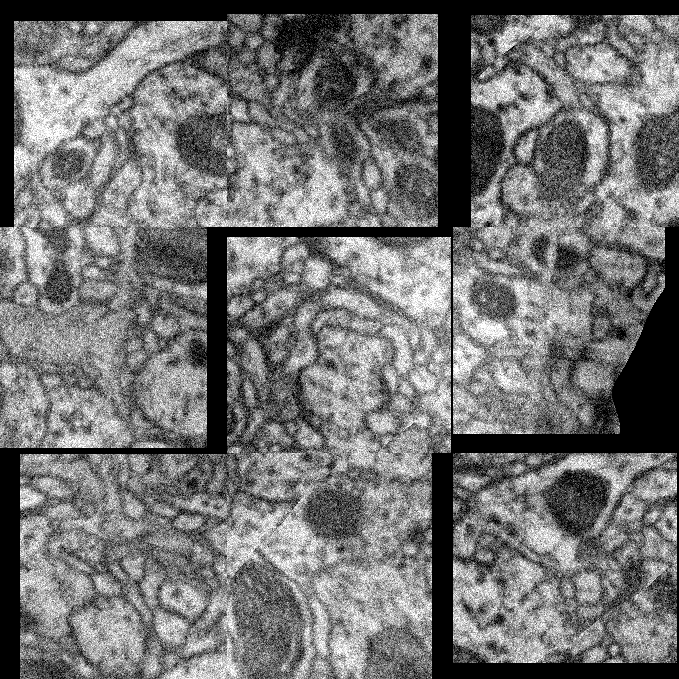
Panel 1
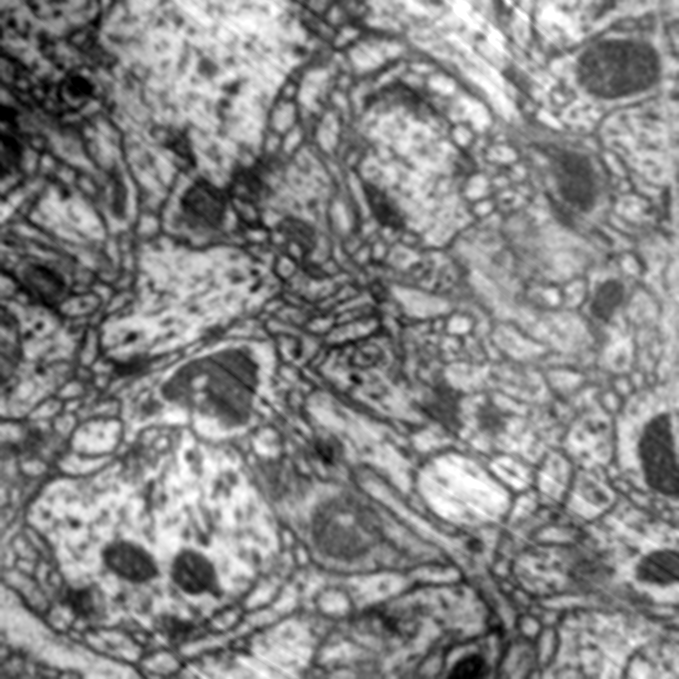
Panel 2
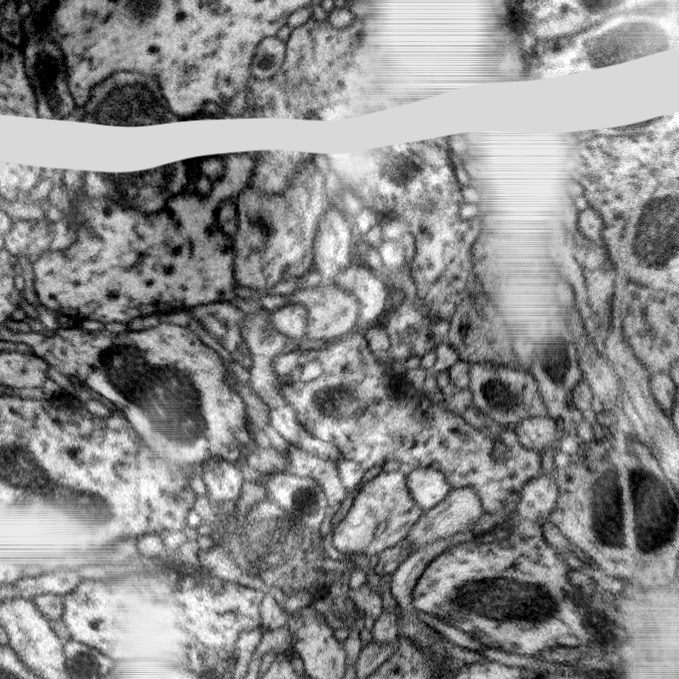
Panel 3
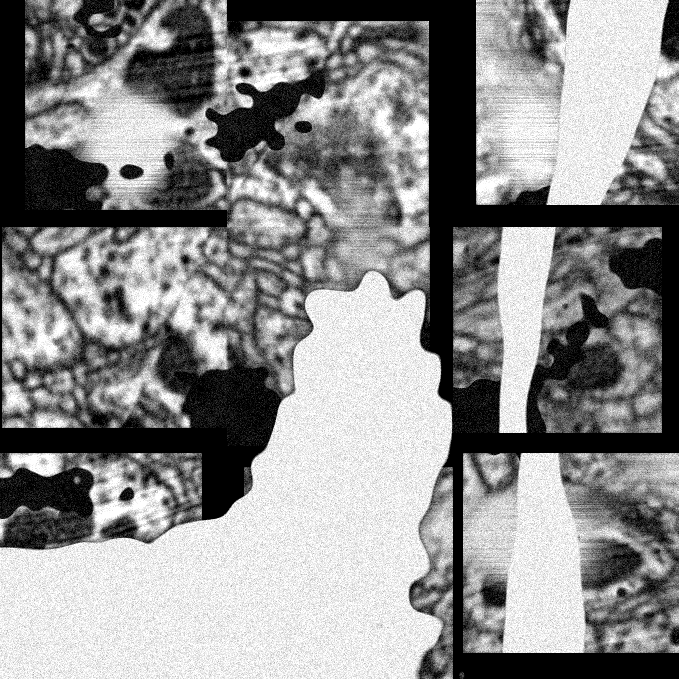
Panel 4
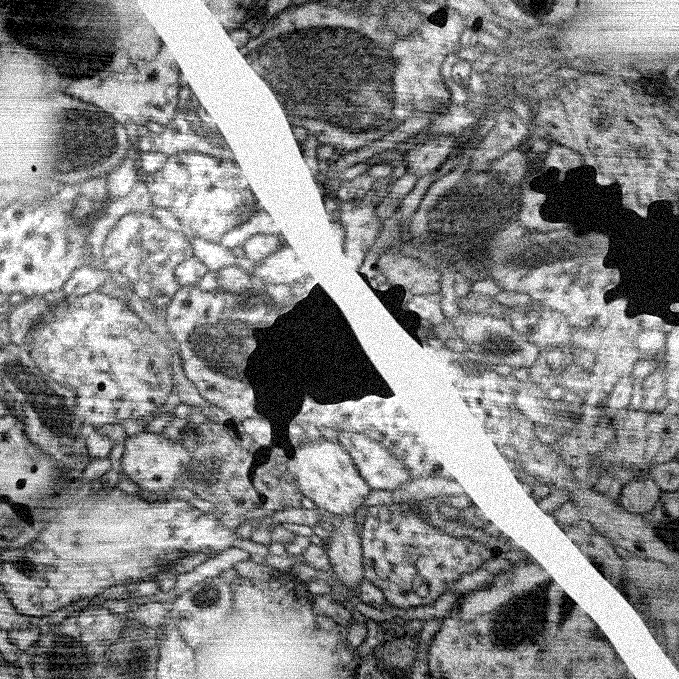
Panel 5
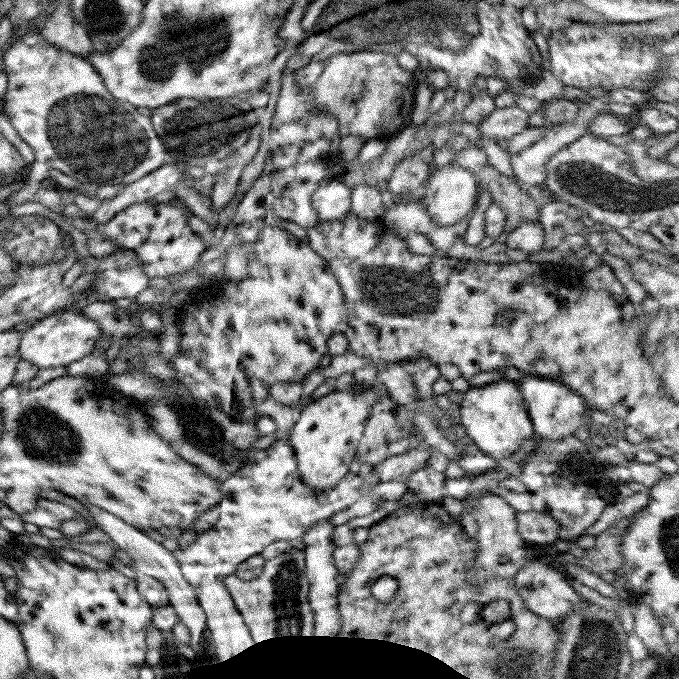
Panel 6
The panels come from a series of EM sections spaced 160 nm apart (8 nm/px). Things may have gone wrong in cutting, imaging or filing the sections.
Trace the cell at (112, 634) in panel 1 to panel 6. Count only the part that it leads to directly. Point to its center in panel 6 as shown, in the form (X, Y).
(494, 419)

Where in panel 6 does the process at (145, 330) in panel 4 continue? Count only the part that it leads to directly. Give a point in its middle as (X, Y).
(161, 232)

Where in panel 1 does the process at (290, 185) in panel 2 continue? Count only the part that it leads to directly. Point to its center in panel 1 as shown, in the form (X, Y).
(416, 162)

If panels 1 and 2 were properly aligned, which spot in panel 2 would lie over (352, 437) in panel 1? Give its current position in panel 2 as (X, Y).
(433, 213)

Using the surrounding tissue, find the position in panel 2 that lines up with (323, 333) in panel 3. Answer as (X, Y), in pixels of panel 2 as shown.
(360, 331)

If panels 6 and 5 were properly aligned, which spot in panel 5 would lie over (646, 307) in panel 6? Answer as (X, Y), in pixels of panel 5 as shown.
(515, 375)

